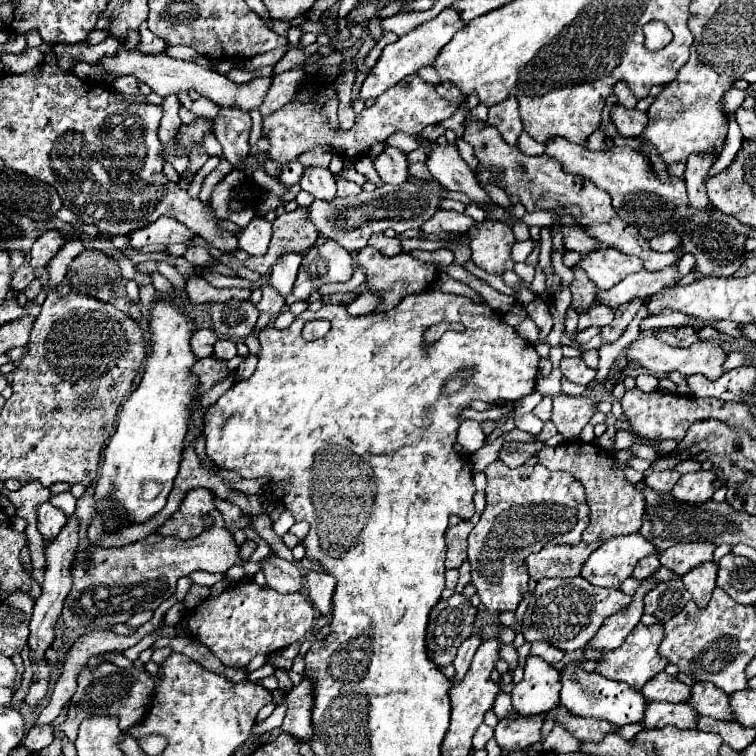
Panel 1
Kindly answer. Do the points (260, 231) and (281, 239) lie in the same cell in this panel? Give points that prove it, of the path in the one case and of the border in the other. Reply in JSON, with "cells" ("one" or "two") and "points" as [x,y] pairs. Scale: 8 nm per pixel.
{"cells":"two","points":[[250,255],[263,256],[264,254],[266,254],[266,252],[268,251],[270,240],[272,239],[272,223]]}

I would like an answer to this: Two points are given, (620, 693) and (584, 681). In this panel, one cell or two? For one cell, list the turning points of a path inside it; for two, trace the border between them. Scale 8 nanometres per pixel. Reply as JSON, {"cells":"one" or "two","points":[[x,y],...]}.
{"cells":"one","points":[[608,687]]}

